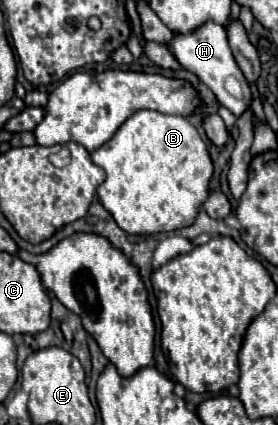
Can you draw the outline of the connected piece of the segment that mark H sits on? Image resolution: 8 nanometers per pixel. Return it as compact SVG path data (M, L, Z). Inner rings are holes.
M207 21L207 23L203 23L199 29L195 29L189 35L187 33L173 33L173 39L167 43L167 49L173 53L173 57L179 61L179 65L183 69L195 73L215 93L215 97L219 99L219 103L223 107L227 107L233 115L239 117L247 109L247 105L251 101L251 91L249 91L249 85L247 85L243 73L239 71L239 67L237 67L237 63L233 59L233 53L229 49L227 33L225 33L223 25ZM229 75L233 75L239 81L239 85L241 85L241 97L239 99L233 97L233 95L229 95L227 89L225 89L225 81L227 81Z

